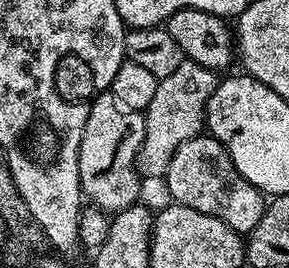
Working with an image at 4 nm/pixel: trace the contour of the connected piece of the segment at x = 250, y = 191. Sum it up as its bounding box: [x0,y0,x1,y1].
[165,132,263,236]

